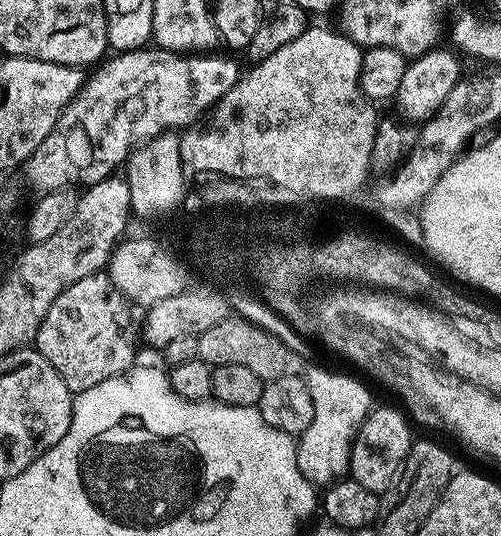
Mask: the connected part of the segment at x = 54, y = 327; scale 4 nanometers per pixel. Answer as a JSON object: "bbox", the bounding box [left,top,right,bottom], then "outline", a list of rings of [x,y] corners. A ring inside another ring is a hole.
{"bbox":[34,272,137,395],"outline":[[[103,272],[77,280],[51,306],[34,345],[57,368],[72,395],[132,369],[136,361],[137,322],[135,326],[131,309],[132,303]]]}

